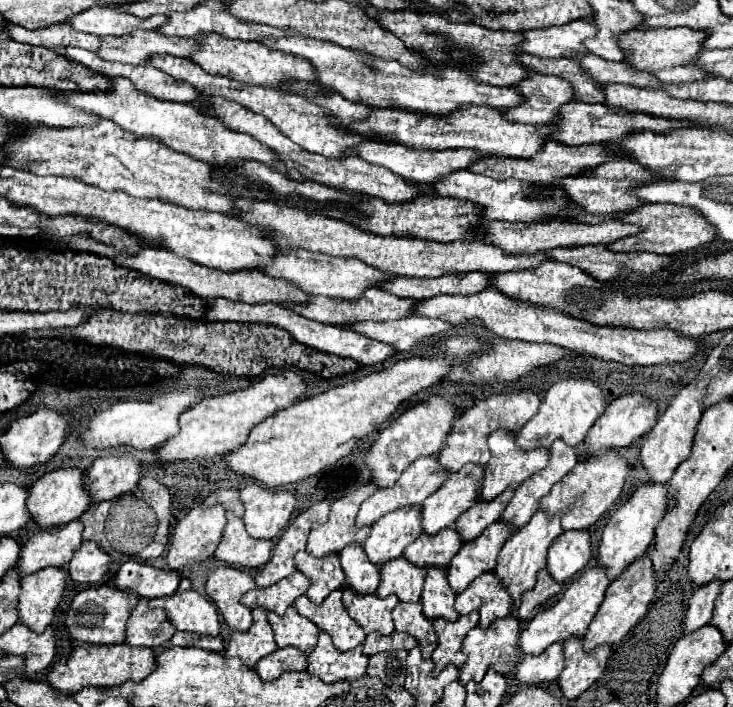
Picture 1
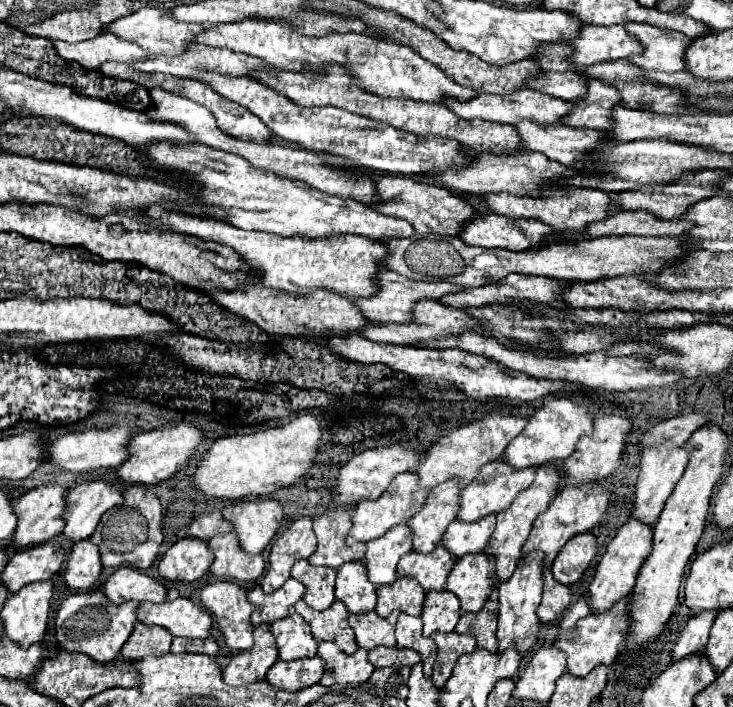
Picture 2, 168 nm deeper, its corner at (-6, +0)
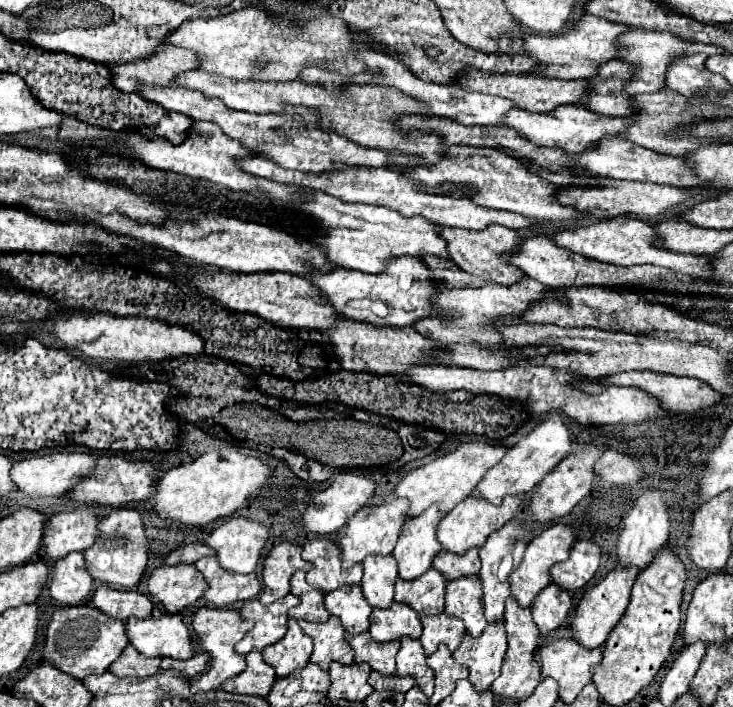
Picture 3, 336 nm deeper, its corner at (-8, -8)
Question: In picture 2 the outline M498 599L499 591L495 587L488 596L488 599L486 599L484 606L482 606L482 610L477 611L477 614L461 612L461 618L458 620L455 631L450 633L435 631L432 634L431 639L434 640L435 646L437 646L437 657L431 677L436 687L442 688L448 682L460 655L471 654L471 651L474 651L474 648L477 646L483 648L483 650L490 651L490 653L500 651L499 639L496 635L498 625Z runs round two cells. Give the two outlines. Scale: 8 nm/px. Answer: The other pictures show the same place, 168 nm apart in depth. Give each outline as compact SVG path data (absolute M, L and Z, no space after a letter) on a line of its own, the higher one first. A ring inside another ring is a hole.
M495 587L486 599L482 610L477 614L461 612L455 631L458 634L465 634L472 630L475 635L477 646L483 650L499 652L499 639L496 635L498 625L498 599L499 591Z
M472 630L465 634L458 634L456 631L450 633L435 631L431 639L437 646L437 657L431 677L434 685L442 688L450 679L460 655L471 654L471 651L477 647L477 642L475 642L475 635Z

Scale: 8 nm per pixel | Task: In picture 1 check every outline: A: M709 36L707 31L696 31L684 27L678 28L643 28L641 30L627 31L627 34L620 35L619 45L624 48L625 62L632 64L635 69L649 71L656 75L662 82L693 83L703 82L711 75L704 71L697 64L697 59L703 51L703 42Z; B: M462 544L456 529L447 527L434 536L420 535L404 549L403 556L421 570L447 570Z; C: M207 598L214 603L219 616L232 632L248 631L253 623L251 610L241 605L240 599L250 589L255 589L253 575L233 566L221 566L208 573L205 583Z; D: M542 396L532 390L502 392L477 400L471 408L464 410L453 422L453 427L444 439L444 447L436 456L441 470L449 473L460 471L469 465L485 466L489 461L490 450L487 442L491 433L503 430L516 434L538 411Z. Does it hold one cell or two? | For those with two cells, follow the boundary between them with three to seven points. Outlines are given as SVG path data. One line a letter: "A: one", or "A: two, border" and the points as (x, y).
A: one
B: one
C: one
D: one

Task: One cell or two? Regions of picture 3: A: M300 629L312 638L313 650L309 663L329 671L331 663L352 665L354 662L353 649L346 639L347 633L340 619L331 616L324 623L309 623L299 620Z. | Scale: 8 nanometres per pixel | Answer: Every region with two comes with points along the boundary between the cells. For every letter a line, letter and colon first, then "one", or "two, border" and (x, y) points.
A: one

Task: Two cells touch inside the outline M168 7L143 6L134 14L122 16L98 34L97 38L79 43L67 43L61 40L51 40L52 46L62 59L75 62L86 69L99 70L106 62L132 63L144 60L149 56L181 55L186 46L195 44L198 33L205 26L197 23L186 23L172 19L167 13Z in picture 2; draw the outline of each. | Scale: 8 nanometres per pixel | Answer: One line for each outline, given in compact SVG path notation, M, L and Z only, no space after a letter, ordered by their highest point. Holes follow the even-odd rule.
M143 6L140 10L134 11L134 14L122 16L109 23L105 30L120 39L139 44L139 47L151 56L181 55L186 46L195 44L195 38L198 33L204 31L205 26L174 20L167 10L168 7Z
M106 30L98 34L97 38L79 43L67 43L61 40L51 40L51 42L62 59L91 70L99 70L106 62L129 64L150 56L139 47L139 44L120 39Z

